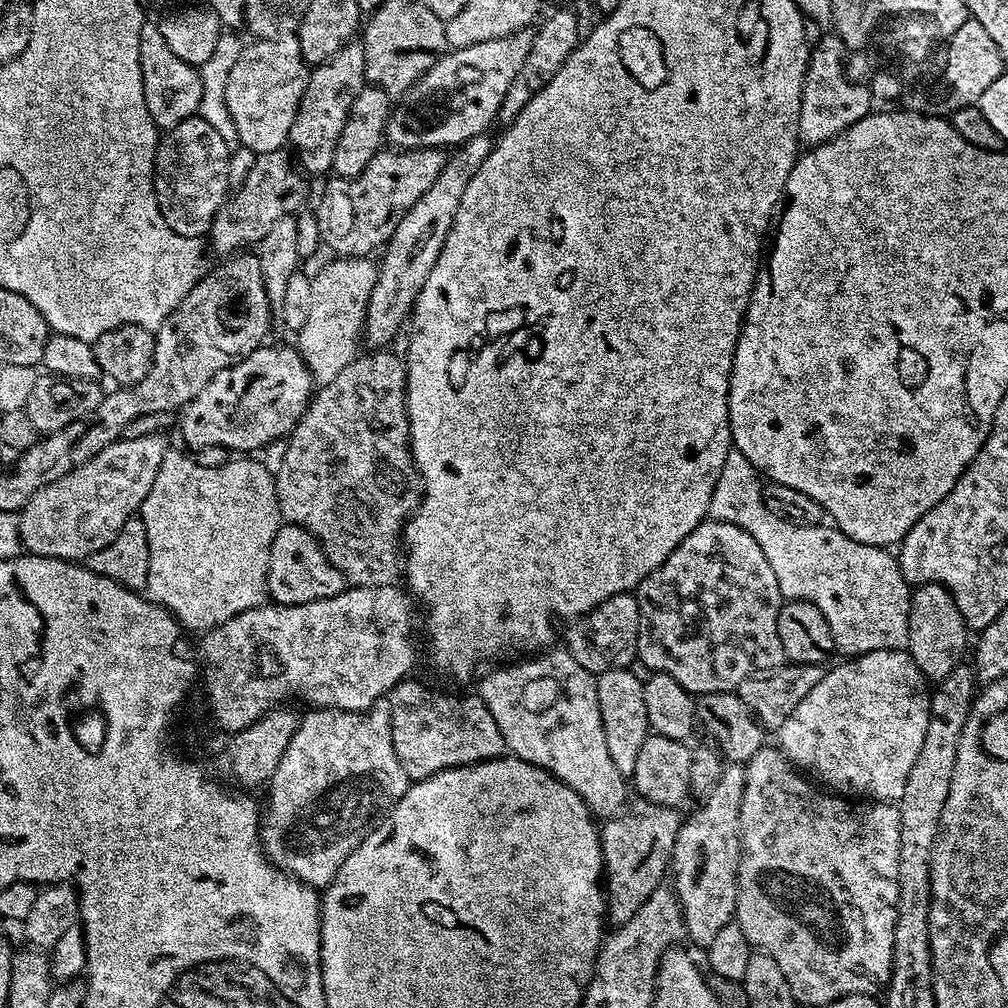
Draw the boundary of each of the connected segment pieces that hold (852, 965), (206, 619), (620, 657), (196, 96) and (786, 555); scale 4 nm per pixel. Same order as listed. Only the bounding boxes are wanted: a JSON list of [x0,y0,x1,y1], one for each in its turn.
[[735,746,901,1006],[138,450,281,634],[563,592,640,674],[140,22,203,130],[708,450,912,658]]

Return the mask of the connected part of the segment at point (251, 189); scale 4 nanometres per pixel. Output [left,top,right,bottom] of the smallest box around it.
[210,151,308,254]

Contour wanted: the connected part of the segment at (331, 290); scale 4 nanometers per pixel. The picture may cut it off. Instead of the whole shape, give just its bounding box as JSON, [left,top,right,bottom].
[296,257,379,388]

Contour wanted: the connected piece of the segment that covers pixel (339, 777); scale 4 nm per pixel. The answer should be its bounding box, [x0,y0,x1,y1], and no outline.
[260,699,409,890]

